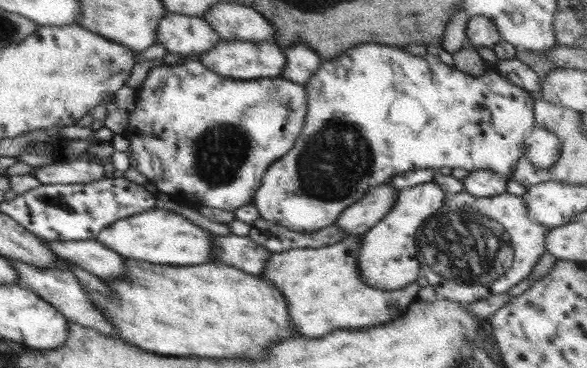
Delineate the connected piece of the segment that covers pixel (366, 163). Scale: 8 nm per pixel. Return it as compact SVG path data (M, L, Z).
M379 42L360 44L360 46L352 47L335 59L323 61L320 68L303 85L307 90L308 105L304 126L292 149L268 167L252 202L257 208L259 216L264 220L275 222L284 228L298 232L316 231L319 228L334 224L344 209L358 202L372 188L388 183L392 177L414 169L440 169L443 166L448 166L452 169L465 168L470 172L489 170L510 178L517 162L524 156L524 140L527 136L530 136L532 129L535 127L533 110L536 100L530 95L531 92L514 85L514 83L504 78L500 72L496 70L487 71L479 77L474 77L446 65L437 56L430 53L418 57L411 55L407 50L402 50L402 48L386 46L386 44L380 44Z

